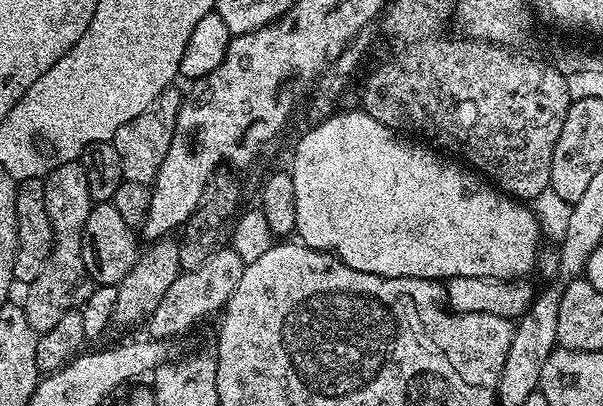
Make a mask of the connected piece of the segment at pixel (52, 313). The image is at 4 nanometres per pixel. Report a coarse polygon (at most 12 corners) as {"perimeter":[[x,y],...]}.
{"perimeter":[[79,160],[43,178],[52,250],[22,306],[38,334],[94,288],[82,231],[94,204]]}

